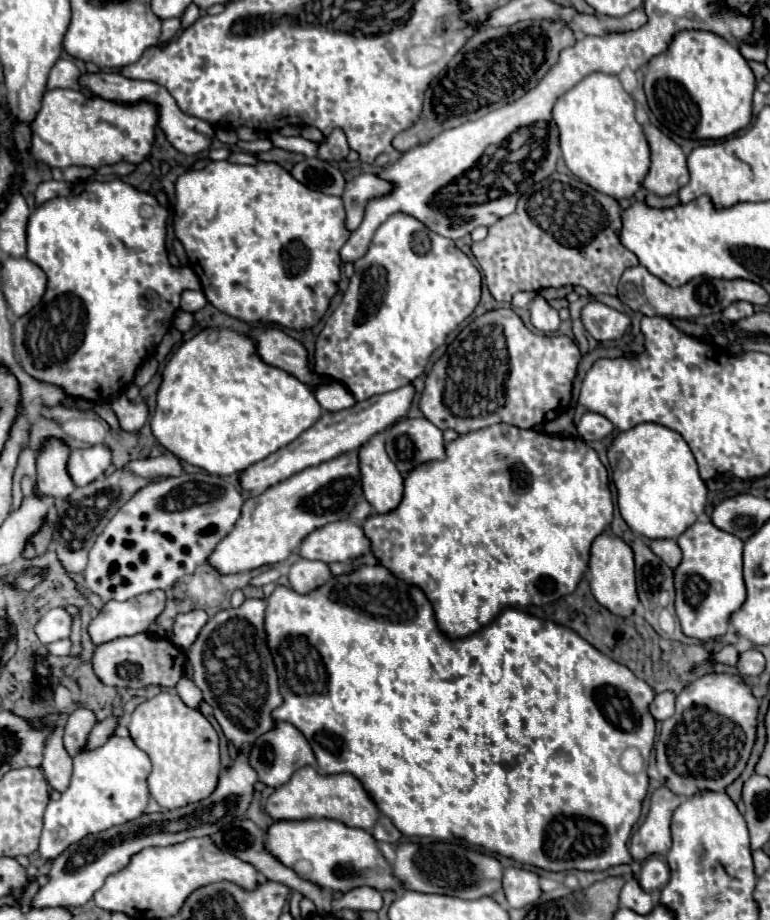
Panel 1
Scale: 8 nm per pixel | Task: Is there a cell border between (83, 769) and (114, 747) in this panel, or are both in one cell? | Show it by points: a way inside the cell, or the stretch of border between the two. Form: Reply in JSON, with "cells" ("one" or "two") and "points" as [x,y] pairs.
{"cells":"one","points":[[99,760]]}

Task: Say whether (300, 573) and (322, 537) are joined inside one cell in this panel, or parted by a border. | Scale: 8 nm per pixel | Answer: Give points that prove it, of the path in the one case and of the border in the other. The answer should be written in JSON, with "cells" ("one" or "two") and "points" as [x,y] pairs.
{"cells":"two","points":[[297,558],[326,562],[329,565]]}

